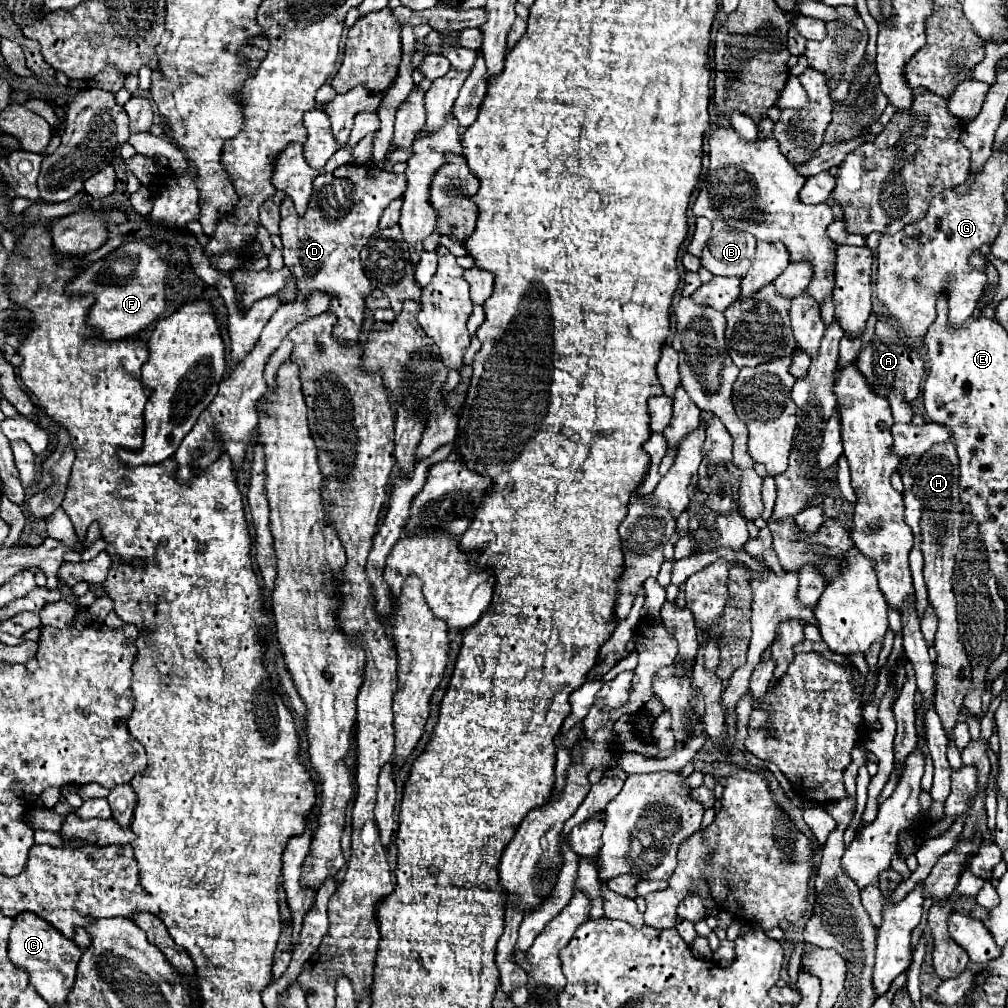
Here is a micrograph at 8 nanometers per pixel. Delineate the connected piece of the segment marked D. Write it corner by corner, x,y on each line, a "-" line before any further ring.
341,165
331,173
321,173
315,177
313,181
313,195
311,195
311,203
309,209
303,217
297,215
293,203
289,199
283,201
281,205
281,241
283,241
283,259
287,269
291,271
291,275
295,277
295,291
297,297
305,299
315,291
327,293
331,297
331,305
329,305
329,313
333,313
337,317
335,325
333,325
333,337
339,343
345,345
359,345
359,335
365,323
365,299
371,297
373,287
367,279
367,275
363,273
361,261
359,261
359,253
365,247
367,239
377,231
379,219
383,209
395,201
401,199
403,193
407,189
407,179
405,175
397,175
397,173
387,173
385,169
377,169
375,165

